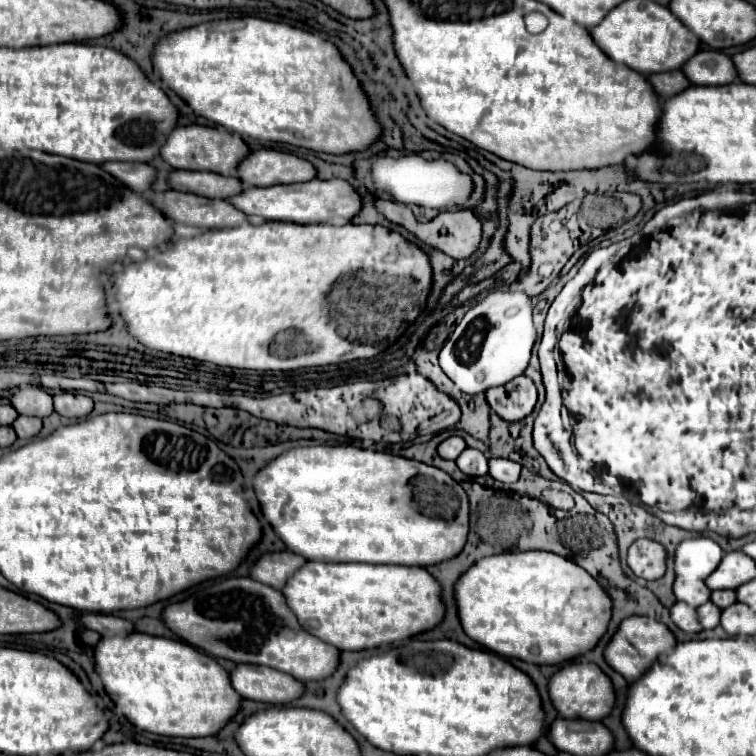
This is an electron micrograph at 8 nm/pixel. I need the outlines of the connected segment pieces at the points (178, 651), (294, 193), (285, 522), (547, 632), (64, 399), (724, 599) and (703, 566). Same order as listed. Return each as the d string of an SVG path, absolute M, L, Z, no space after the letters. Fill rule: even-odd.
M128 633L120 637L102 637L94 647L94 671L124 717L148 733L166 737L206 737L214 735L238 711L242 697L232 689L226 671L206 653L188 647L182 641L154 637L146 633Z
M312 179L312 181L306 181L306 183L272 185L272 187L264 187L264 189L250 187L250 189L240 191L238 195L228 197L226 201L232 203L246 217L258 215L262 219L292 221L292 223L324 223L330 217L350 221L360 211L360 205L362 205L358 193L342 179L330 179L330 181Z
M296 447L296 449L280 453L276 459L272 459L266 467L262 467L256 473L256 477L254 477L254 495L256 495L256 501L260 503L262 515L272 525L276 535L284 541L284 545L292 553L296 553L296 555L300 555L300 557L304 557L308 561L334 561L334 563L362 561L362 563L394 563L394 565L426 567L426 565L436 565L436 563L440 563L440 561L444 561L448 557L458 555L458 551L464 547L466 535L468 535L468 511L462 509L458 513L458 519L430 519L430 517L424 517L422 513L418 513L410 505L410 497L406 493L406 483L414 475L418 475L420 471L422 471L422 465L418 461L396 457L396 455L390 455L390 453L370 451L370 449L358 449L358 447Z
M548 551L500 553L478 559L454 587L464 633L502 657L556 665L590 651L606 633L612 601L576 563Z
M58 393L54 395L54 411L60 413L62 417L70 417L70 419L78 419L78 417L86 417L94 407L94 401L82 393Z
M726 589L726 591L712 591L710 601L716 603L716 607L726 609L728 605L736 603L736 591L730 591L730 589Z
M696 535L678 543L674 553L674 571L678 577L696 575L698 579L706 579L722 559L720 545L704 535Z

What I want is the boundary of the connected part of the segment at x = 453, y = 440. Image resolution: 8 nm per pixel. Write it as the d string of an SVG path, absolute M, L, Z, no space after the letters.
M450 437L450 439L446 439L446 441L442 441L442 443L438 445L440 457L452 459L452 461L454 461L464 449L466 449L466 443L464 443L462 437Z

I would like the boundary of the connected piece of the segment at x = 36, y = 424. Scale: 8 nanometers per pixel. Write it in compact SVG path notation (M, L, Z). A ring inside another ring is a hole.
M20 415L14 423L12 423L16 435L20 439L30 439L34 437L40 429L42 429L42 419L36 419L36 417L26 417L26 415Z

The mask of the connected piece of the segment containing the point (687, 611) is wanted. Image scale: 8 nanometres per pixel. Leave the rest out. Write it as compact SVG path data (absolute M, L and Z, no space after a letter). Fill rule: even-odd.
M674 603L670 607L670 619L676 623L676 627L680 627L686 633L698 633L702 631L698 619L696 619L696 609L686 605L686 603Z

